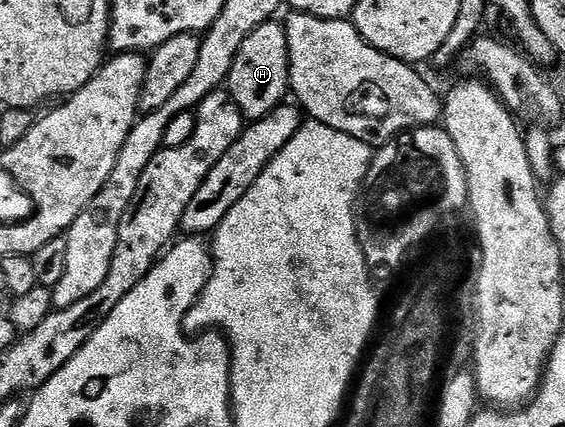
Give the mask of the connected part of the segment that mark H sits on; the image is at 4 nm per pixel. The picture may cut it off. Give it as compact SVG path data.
M272 19L261 23L237 51L233 67L227 76L226 92L237 103L239 112L248 122L259 121L269 115L278 105L288 100L291 80L289 79L289 47L287 46L287 26Z

